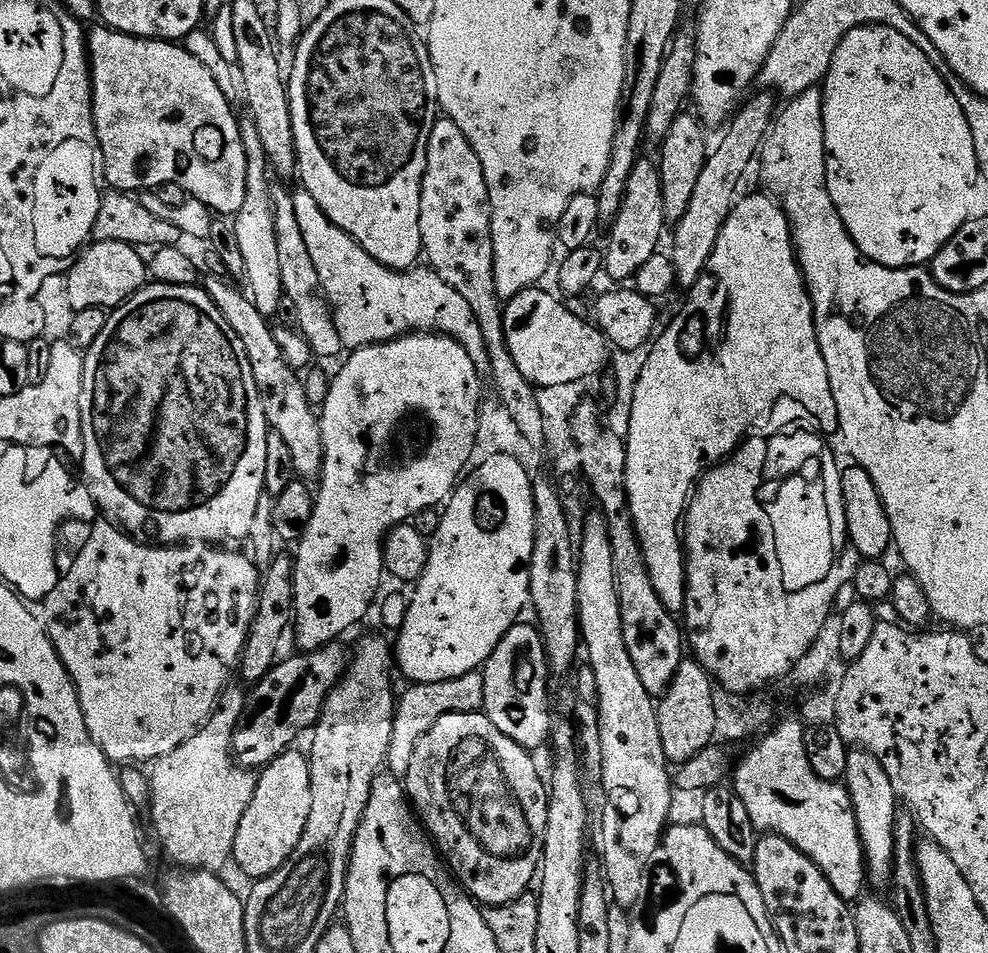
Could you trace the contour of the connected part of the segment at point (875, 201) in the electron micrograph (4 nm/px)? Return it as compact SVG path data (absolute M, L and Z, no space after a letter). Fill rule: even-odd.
M877 22L874 24L863 24L860 28L850 30L844 36L844 41L838 46L838 50L834 54L832 59L832 65L828 71L828 75L824 77L822 81L822 91L824 94L824 123L822 125L822 135L824 137L824 151L826 153L826 185L828 188L828 197L832 200L832 207L839 216L846 232L852 237L854 243L860 248L862 256L866 256L869 260L873 260L874 263L881 264L888 268L915 268L917 266L927 265L931 260L935 258L942 250L942 246L946 246L946 242L950 242L950 238L954 238L954 234L964 223L964 200L954 196L954 198L948 198L950 196L950 178L952 182L954 180L962 180L964 178L964 142L966 140L966 128L964 128L965 122L960 122L962 118L970 118L966 108L960 105L960 100L954 93L948 89L946 81L940 77L938 69L932 65L932 60L907 36L904 32L899 32L896 28L887 28L883 22ZM932 118L950 118L950 120L958 120L956 128L954 130L948 130L948 132L960 132L956 136L948 136L948 146L944 146L944 138L942 138L942 146L940 146L940 140L938 140L938 146L936 148L942 148L942 154L946 154L946 158L938 158L938 150L936 150L936 162L934 162L934 176L932 176Z

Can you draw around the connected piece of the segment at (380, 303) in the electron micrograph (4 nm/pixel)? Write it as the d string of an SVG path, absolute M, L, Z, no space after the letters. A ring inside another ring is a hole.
M304 194L295 197L298 225L301 227L302 237L305 238L306 249L313 258L314 268L320 279L320 287L331 305L331 313L335 317L336 334L341 345L348 350L369 348L372 344L386 344L390 338L399 338L409 334L443 334L456 340L467 350L477 369L489 367L488 350L484 344L483 332L479 322L473 318L473 312L458 293L443 278L432 270L420 272L412 270L393 272L385 264L379 264L362 245L347 236L336 224L325 216L317 204L311 203Z

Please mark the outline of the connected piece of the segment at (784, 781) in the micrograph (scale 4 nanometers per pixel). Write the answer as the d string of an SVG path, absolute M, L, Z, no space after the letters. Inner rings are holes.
M741 759L738 766L734 768L734 776L736 772L736 784L734 783L734 791L739 796L741 802L745 804L746 813L749 814L750 822L753 823L757 833L771 834L781 836L784 840L797 848L802 854L806 854L815 862L822 870L822 874L830 882L830 886L834 886L834 890L844 899L845 902L854 902L861 899L860 891L864 888L864 876L866 877L866 863L864 856L863 842L860 840L859 827L855 820L855 810L852 808L851 798L848 797L848 791L845 785L840 782L824 780L816 772L812 776L808 776L808 772L792 772L792 780L788 780L788 772L784 772L784 764L788 764L788 768L804 768L804 764L800 764L800 760L768 760L768 764L772 764L772 768L764 768L764 764L760 764L760 760L743 760Z

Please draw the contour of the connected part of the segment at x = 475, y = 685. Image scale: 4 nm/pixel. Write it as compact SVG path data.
M479 671L466 674L457 680L447 680L442 684L413 685L409 689L397 703L391 748L388 752L389 767L400 770L408 769L419 740L441 717L448 713L476 714L484 706L484 678Z

